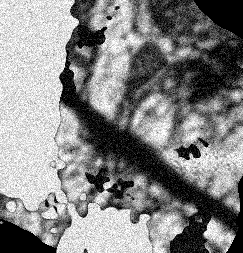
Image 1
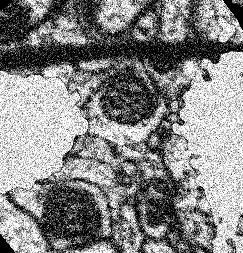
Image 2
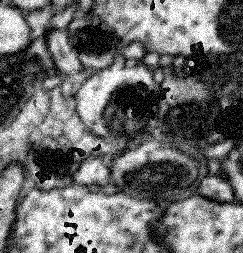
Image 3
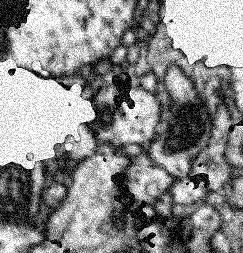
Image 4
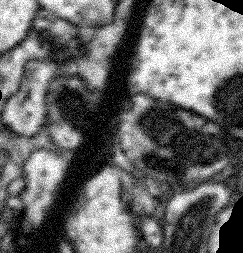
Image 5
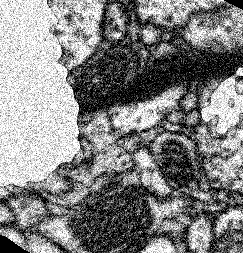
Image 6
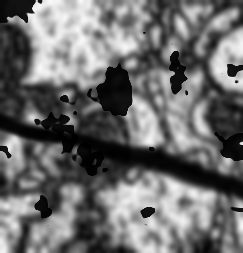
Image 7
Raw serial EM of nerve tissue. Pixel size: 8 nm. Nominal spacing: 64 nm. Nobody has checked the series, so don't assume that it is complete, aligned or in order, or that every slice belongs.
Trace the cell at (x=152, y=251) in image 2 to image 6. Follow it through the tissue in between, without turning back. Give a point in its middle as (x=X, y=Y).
(x=109, y=231)

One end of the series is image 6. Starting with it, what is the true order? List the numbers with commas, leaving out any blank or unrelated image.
6, 3, 2, 7, 5, 4, 1

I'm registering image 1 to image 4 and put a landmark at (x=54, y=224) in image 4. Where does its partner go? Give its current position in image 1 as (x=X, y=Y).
(x=99, y=19)

